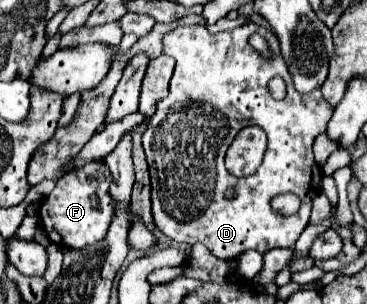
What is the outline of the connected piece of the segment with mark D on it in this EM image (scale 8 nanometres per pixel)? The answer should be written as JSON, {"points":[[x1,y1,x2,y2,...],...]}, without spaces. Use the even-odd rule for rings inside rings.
{"points":[[253,21,219,35,211,35,205,25,177,27,163,37,163,53,175,57,177,65,171,77,169,95,157,103,157,111,147,121,147,129,143,133,143,149,151,173,151,199,157,229,179,243,203,243,215,257,223,261,247,249,267,253,275,247,295,245,301,231,307,227,307,221,301,221,301,211,311,213,311,197,321,191,323,173,317,169,311,145,319,133,325,133,327,121,333,115,333,109,323,99,321,91,317,89,311,95,301,95,295,91,287,65,279,53,279,41,271,31,255,25],[251,33,259,33,267,39,267,45,273,53,269,59,247,43],[277,75,287,83,287,97,283,101,275,101,267,87,267,83],[245,125,259,125,267,133,269,145,265,151,265,161,257,173,247,179,237,179,227,173,223,159,225,151,229,149,229,141,233,141,233,137],[229,189,235,191,233,197,225,197,225,191],[279,193,295,193,301,199,301,209,293,217,281,217,271,209,269,201]]}

